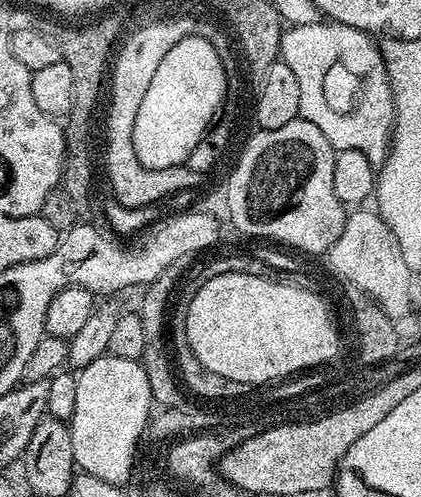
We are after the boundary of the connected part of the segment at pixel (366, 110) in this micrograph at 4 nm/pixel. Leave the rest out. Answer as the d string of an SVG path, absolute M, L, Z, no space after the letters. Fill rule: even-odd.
M333 21L287 26L282 32L280 59L296 73L300 84L299 116L316 125L335 151L360 149L370 163L381 164L390 149L394 129L394 98L379 44L367 32Z

